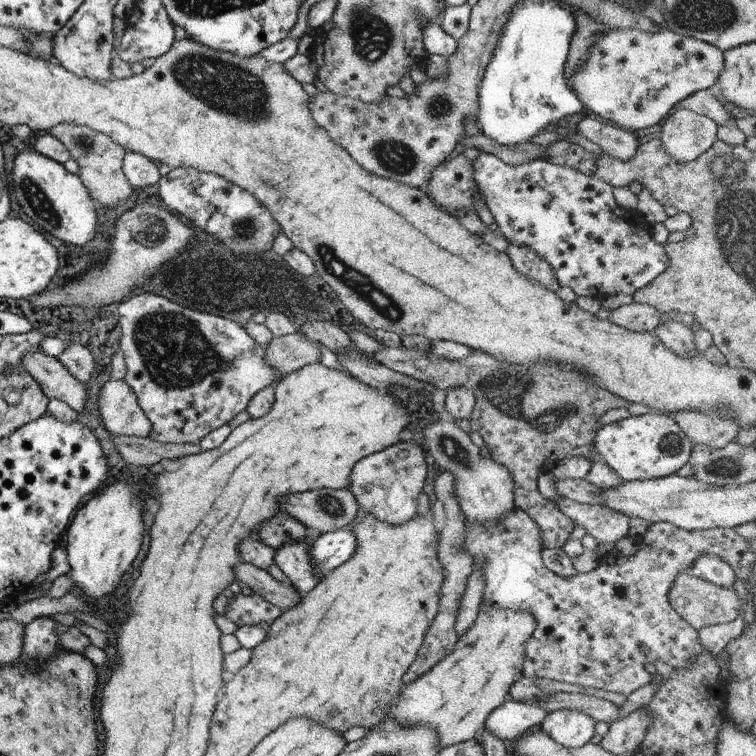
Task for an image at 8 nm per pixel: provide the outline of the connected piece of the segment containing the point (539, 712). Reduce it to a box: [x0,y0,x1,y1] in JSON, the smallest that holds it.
[484,697,547,744]

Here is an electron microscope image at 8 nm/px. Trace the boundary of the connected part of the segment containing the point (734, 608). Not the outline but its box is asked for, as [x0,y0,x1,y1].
[668,572,742,631]

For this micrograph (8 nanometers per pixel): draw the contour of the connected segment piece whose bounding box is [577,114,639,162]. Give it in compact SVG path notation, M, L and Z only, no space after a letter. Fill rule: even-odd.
M586 114L577 124L577 132L600 145L604 151L616 155L622 162L636 156L639 142L633 131L608 122L600 122Z

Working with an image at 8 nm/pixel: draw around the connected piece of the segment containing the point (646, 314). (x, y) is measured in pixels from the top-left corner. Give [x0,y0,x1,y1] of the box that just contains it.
[608,302,662,333]

